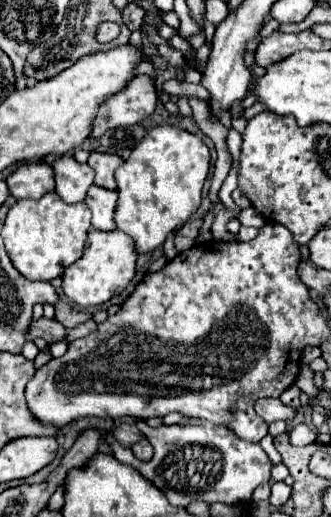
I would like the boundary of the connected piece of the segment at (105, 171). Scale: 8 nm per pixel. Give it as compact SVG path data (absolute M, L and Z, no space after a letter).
M92 152L88 158L88 164L96 170L96 178L94 184L102 186L106 190L116 190L116 182L114 182L114 170L122 164L124 160L120 156L114 154L98 154Z

